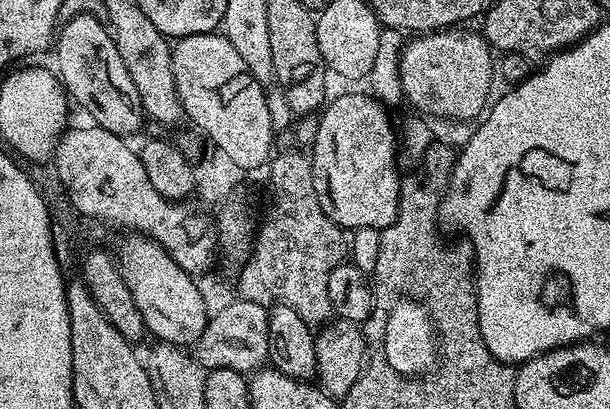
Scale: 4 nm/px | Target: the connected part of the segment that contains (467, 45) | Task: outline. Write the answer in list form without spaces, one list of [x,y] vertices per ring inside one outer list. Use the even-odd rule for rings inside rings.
[[[461,30],[417,34],[401,49],[401,89],[407,104],[413,107],[410,109],[416,110],[422,117],[476,121],[490,103],[489,87],[493,84],[493,76],[495,80],[494,49],[489,47],[480,31],[457,31]]]

